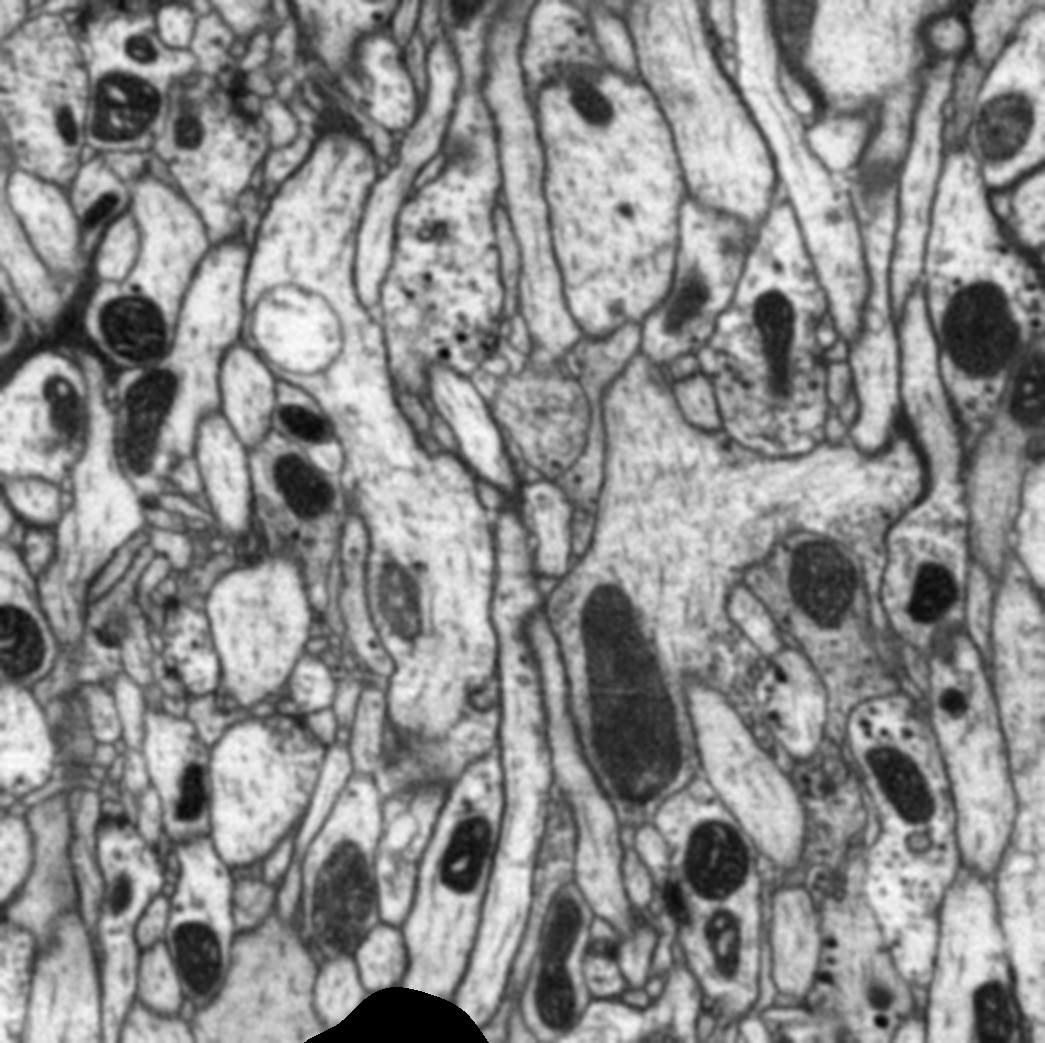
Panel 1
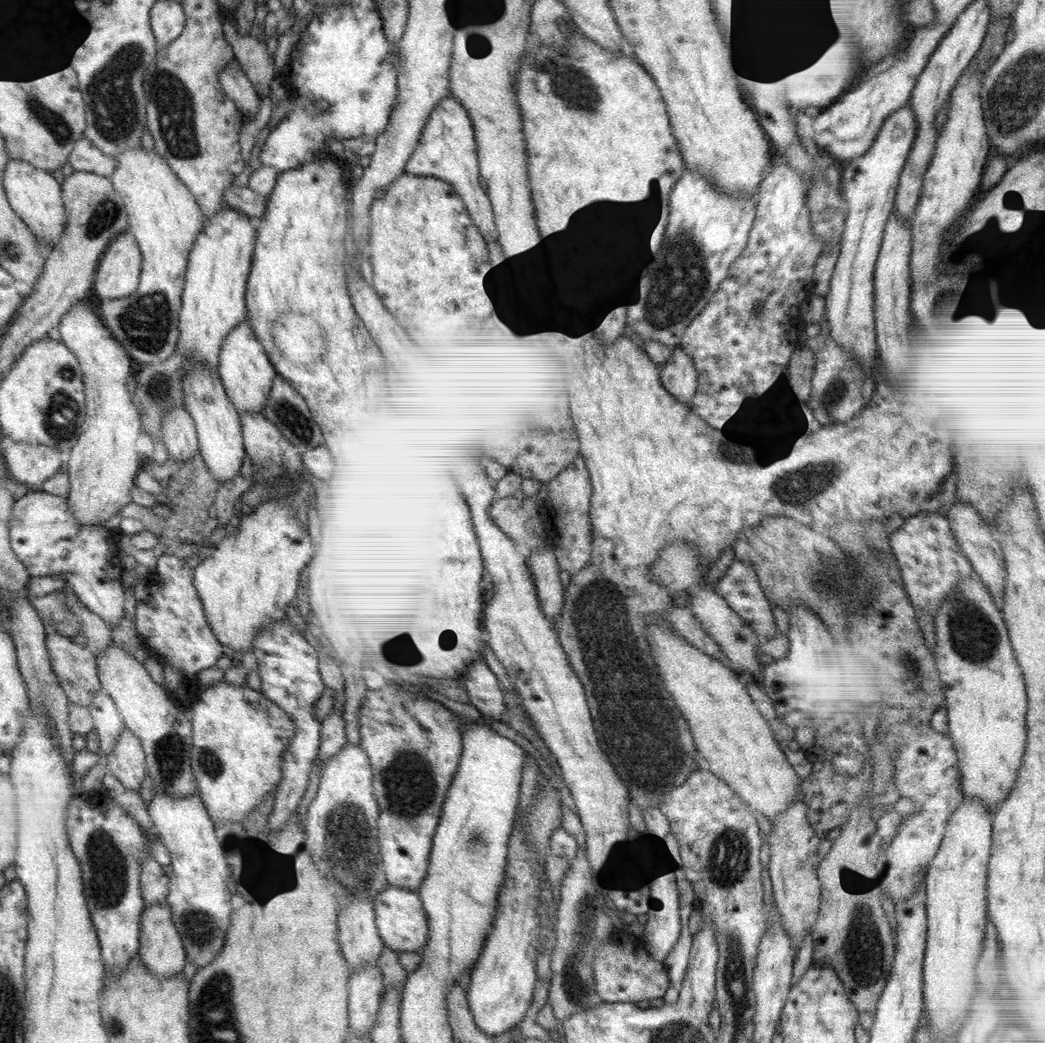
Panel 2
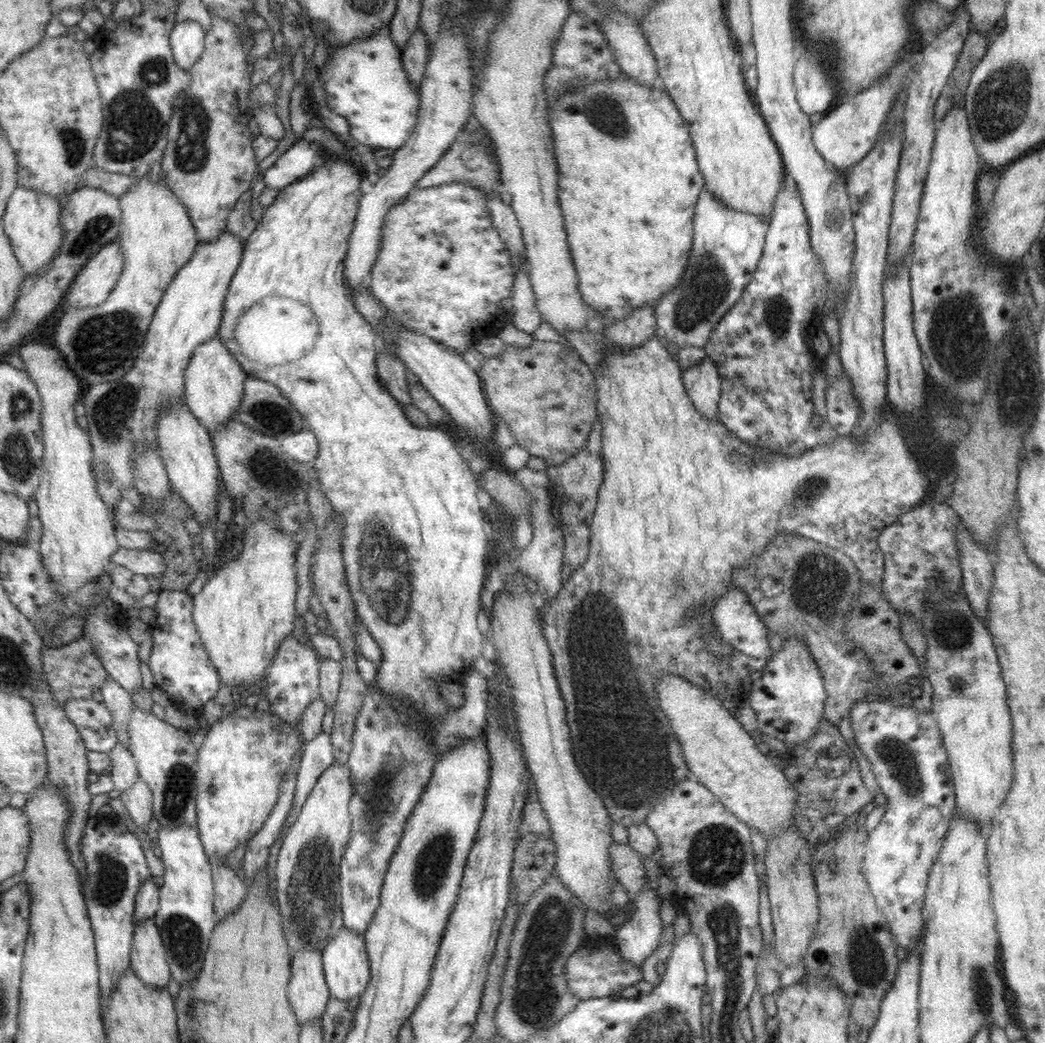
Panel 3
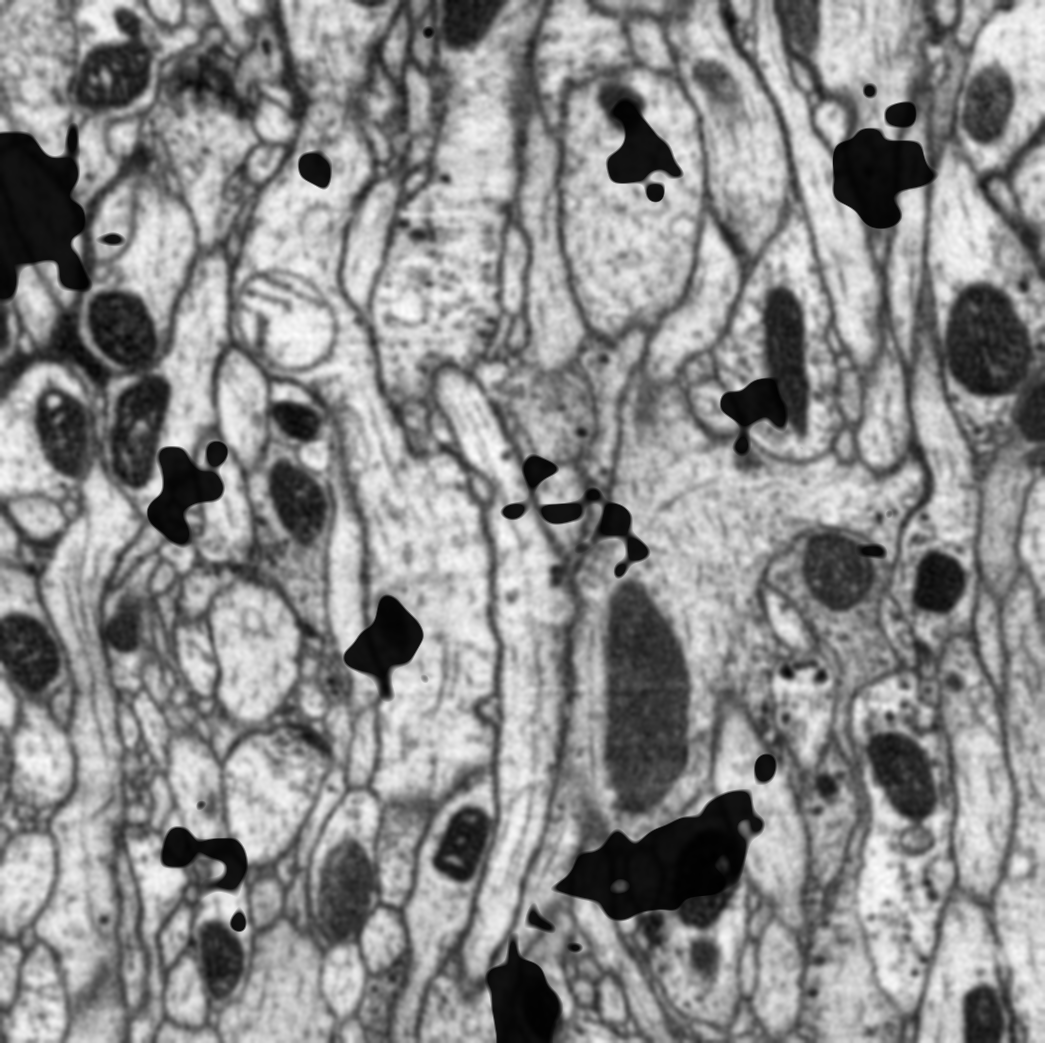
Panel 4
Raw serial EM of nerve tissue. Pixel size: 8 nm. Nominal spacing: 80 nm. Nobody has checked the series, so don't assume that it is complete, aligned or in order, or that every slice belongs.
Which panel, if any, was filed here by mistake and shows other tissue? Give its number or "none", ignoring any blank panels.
none

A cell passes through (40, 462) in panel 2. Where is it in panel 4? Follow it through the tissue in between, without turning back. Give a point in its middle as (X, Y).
(41, 520)

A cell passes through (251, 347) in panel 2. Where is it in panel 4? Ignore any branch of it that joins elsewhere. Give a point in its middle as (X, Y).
(242, 402)

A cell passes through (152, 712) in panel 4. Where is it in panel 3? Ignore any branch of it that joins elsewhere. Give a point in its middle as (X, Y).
(116, 701)

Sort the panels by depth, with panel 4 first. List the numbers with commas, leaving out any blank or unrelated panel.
4, 1, 3, 2

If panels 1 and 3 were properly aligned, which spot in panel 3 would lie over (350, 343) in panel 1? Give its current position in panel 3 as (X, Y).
(333, 337)

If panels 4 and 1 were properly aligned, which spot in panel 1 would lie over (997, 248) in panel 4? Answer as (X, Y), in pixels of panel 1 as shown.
(1000, 255)

